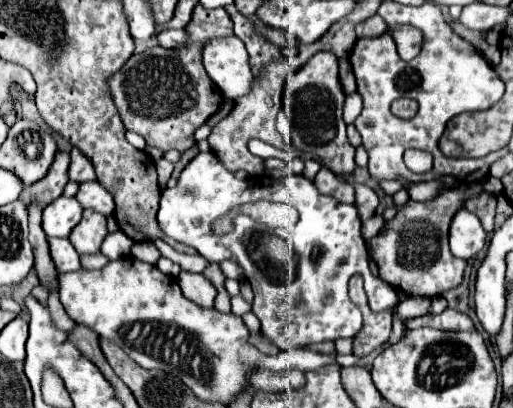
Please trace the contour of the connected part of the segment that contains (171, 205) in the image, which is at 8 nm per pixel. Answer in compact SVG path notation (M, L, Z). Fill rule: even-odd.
M210 151L210 153L198 153L198 155L188 163L188 167L182 171L182 175L180 175L180 179L178 179L178 185L176 185L174 189L164 189L164 191L162 191L160 209L158 209L158 225L160 225L160 229L162 229L170 239L194 247L202 257L210 262L221 263L227 259L236 261L236 263L244 269L244 275L246 275L246 279L250 281L252 291L254 291L252 313L260 319L260 323L262 323L262 333L264 333L272 343L276 343L280 349L284 349L284 345L288 345L288 347L300 347L300 345L310 345L310 343L320 343L320 341L336 341L336 339L340 339L340 337L356 337L356 335L360 333L364 321L362 321L362 313L360 313L358 305L352 303L352 299L348 297L348 281L350 281L350 277L352 277L354 273L362 273L362 277L364 277L364 289L366 289L368 303L370 303L370 309L372 309L372 311L392 311L392 309L398 305L398 301L400 301L396 289L392 289L392 287L390 287L386 281L382 281L380 277L372 275L372 271L370 271L370 267L368 267L368 251L366 251L366 243L364 243L364 237L362 237L361 233L362 222L360 215L358 215L358 207L356 207L356 205L350 205L350 203L340 203L340 201L336 201L332 195L320 193L318 187L316 187L310 179L306 179L306 177L302 177L302 175L288 175L288 177L282 177L282 179L272 179L272 175L270 175L268 171L272 170L267 170L263 175L252 175L252 177L257 177L255 180L248 177L248 179L242 181L242 179L238 179L232 171L228 171L228 169L222 165L222 161L216 157L216 153L212 153L212 151ZM242 207L248 207L248 209L240 211L240 213L234 217L233 231L226 233L226 235L214 235L214 233L212 233L212 225L214 225L218 219L222 219L224 215L228 215L228 211L242 209ZM252 221L258 223L258 225L252 227Z

